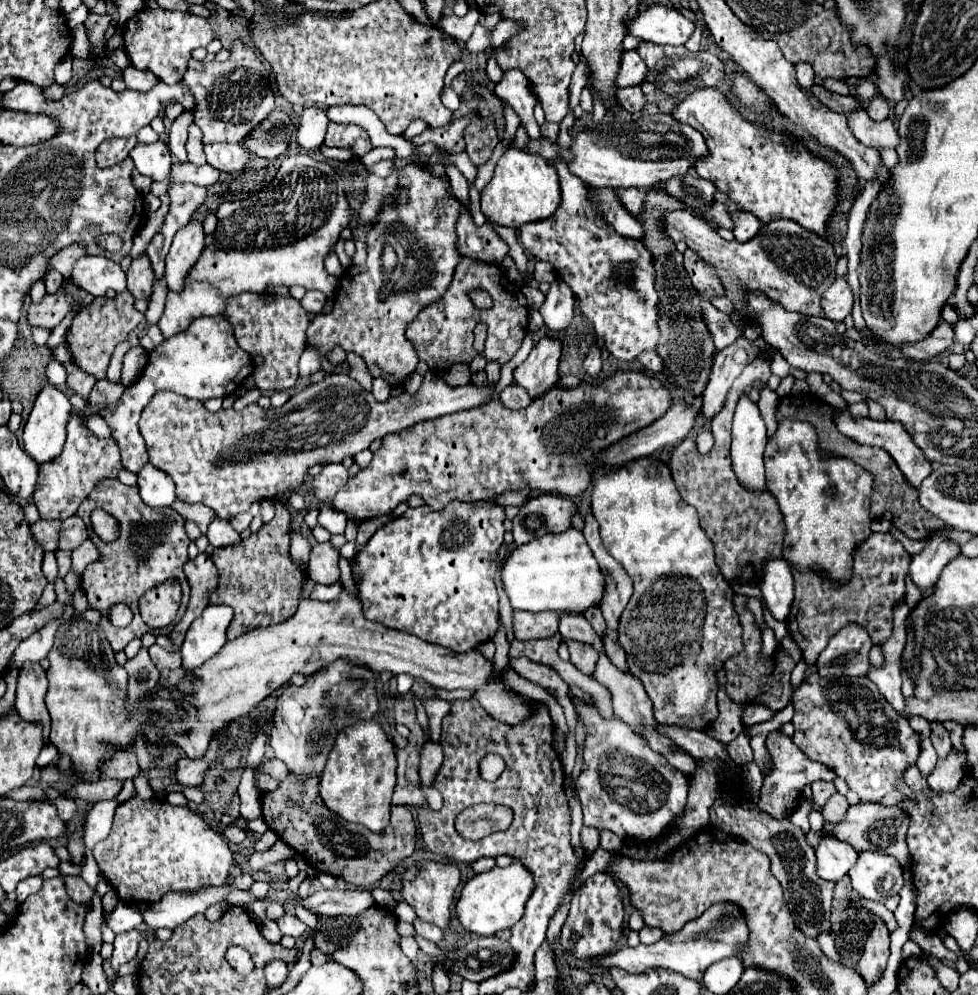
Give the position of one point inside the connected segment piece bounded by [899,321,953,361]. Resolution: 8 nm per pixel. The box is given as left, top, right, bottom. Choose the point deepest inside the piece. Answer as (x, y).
(942, 337)

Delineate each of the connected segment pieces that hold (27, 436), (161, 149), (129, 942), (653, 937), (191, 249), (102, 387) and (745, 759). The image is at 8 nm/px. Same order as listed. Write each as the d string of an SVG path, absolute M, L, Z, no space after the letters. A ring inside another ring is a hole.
M47 385L47 387L43 387L43 391L39 391L35 405L33 405L33 411L31 411L31 415L25 423L25 429L23 429L25 451L39 465L55 459L61 453L63 443L65 443L65 423L69 419L69 413L71 413L71 403L65 397L65 393L59 391L55 385Z
M155 141L151 145L137 143L129 157L135 161L135 169L153 181L167 181L171 175L173 157L163 141Z
M139 929L117 935L115 937L115 951L113 951L113 957L111 957L113 969L117 971L119 965L131 961L137 955L137 947L139 947L141 941L153 941L153 939L157 939L157 935L153 931L139 931Z
M643 927L641 931L639 931L639 937L641 937L641 943L645 943L645 945L651 945L651 943L655 943L655 941L659 941L661 937L663 937L663 931L659 931L659 929L655 929L655 927Z
M201 205L195 209L191 221L181 227L175 233L171 251L167 255L167 265L165 265L165 279L171 291L181 291L185 275L189 269L195 265L199 253L203 251L205 245L205 235L203 235L203 221L209 213L207 205Z
M101 379L101 381L95 383L87 401L93 403L95 407L103 409L105 405L111 405L113 401L117 401L123 391L125 391L125 387L121 383L109 383L107 379Z
M745 727L745 731L743 731L735 741L731 741L731 743L727 745L727 751L729 751L731 759L733 759L737 765L745 765L745 763L751 763L751 761L753 761L753 751L751 751L751 745L749 745L751 737L749 737L747 729L749 729L749 727Z

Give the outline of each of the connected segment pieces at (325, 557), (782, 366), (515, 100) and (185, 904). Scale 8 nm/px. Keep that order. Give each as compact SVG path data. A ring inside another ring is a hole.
M319 543L311 549L311 559L307 567L309 579L321 585L331 585L339 581L339 551L331 547L331 543Z
M762 342L762 350L768 350L773 353L773 363L772 363L772 374L777 375L781 378L792 374L796 378L806 380L806 373L799 369L793 369L784 357L779 353L775 347L769 345L767 342Z
M503 71L501 81L495 85L495 95L499 99L507 101L517 111L529 137L533 137L533 139L541 137L539 125L533 119L533 107L535 107L537 99L535 99L535 93L531 91L531 85L527 83L527 77L523 75L523 71Z
M229 883L221 887L207 887L197 893L167 893L161 901L147 905L143 911L143 923L151 929L175 929L189 917L203 913L209 905L219 901L229 901L229 905L239 905L245 909L253 903L249 891L239 891Z

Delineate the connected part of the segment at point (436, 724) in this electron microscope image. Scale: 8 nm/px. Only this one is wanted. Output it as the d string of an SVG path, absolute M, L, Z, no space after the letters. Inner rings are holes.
M426 699L423 700L423 705L429 720L430 739L440 740L442 720L449 714L451 705L448 701L441 699Z

